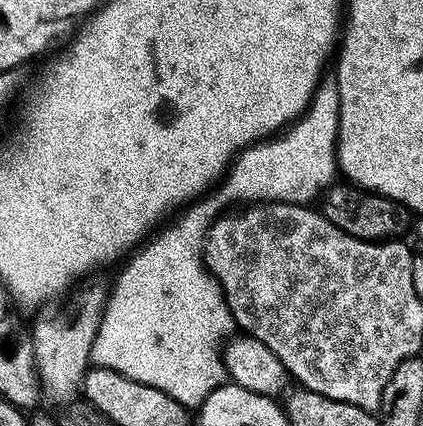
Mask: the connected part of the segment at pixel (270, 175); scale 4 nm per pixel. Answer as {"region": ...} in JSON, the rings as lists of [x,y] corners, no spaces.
{"region":[[[328,77],[317,87],[307,112],[295,123],[267,141],[244,148],[232,160],[232,165],[224,178],[212,188],[210,193],[197,199],[195,203],[185,206],[167,226],[160,229],[165,231],[157,230],[123,264],[124,272],[117,277],[116,288],[111,288],[108,301],[104,304],[104,318],[100,320],[100,328],[94,337],[91,362],[97,367],[114,369],[118,374],[130,377],[142,385],[150,385],[174,397],[174,401],[189,409],[198,409],[206,401],[206,397],[214,393],[214,389],[224,386],[226,372],[222,348],[229,336],[233,334],[234,320],[228,302],[224,299],[224,291],[204,265],[204,241],[208,238],[208,231],[212,228],[213,221],[219,219],[236,204],[308,205],[313,202],[311,199],[319,200],[324,192],[333,186],[335,179],[332,178],[337,178],[338,175],[336,138],[339,120],[338,85],[335,78]]]}

